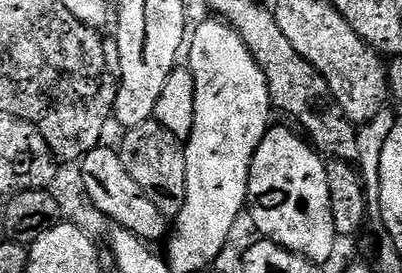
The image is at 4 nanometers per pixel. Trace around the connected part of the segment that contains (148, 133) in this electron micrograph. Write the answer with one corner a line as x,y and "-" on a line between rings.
153,120
129,127
123,134
126,135
117,151
128,176
132,176
132,180
140,184
140,192
147,202
156,204
156,208
160,208
167,220
177,219
186,199
186,152
180,145
179,138
172,136
168,128

